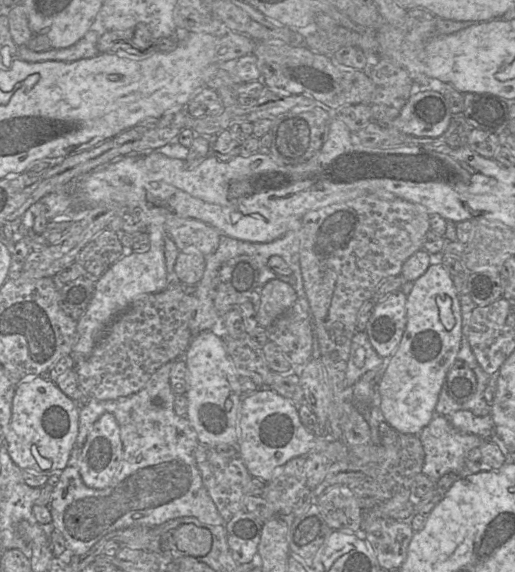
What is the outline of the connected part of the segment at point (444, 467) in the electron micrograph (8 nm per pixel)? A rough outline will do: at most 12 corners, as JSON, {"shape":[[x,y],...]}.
{"shape":[[436,413],[418,437],[423,473],[434,482],[465,472],[470,451],[487,440]]}

